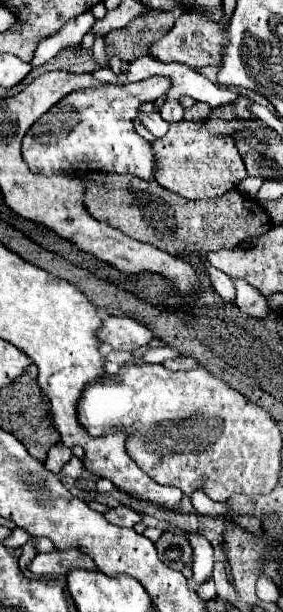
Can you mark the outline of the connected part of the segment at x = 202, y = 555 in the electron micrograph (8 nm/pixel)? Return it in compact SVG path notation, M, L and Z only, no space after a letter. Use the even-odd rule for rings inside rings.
M191 534L191 546L193 546L193 552L195 552L195 560L193 560L193 582L195 584L203 584L213 574L213 548L199 534Z

